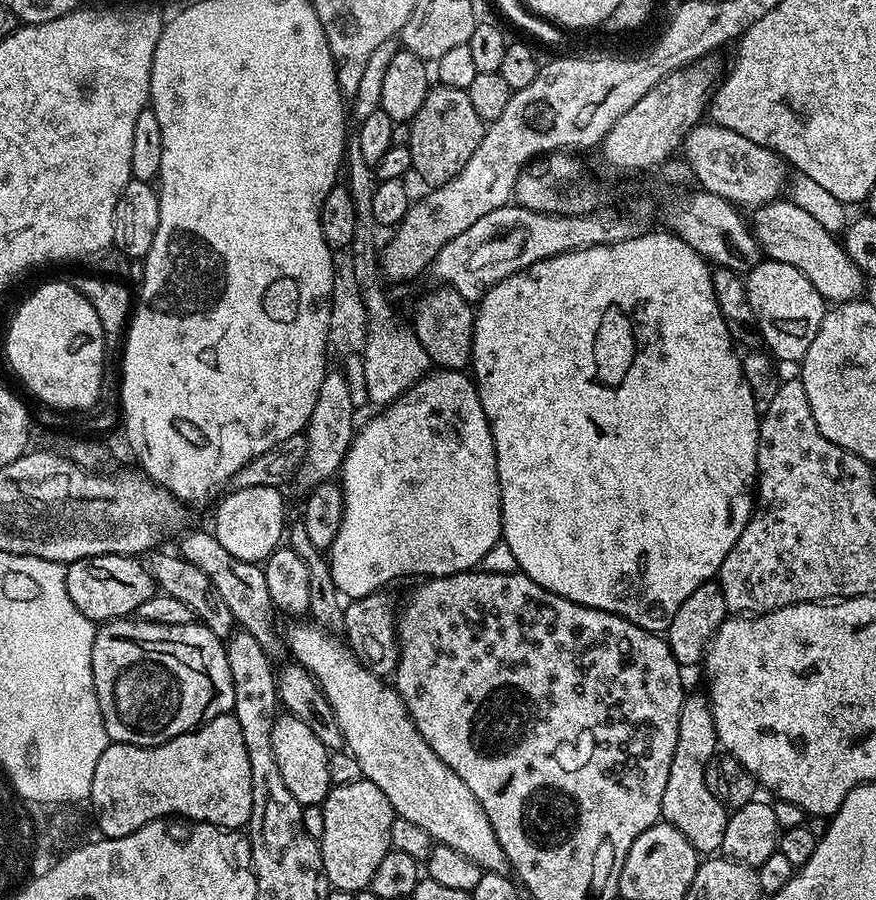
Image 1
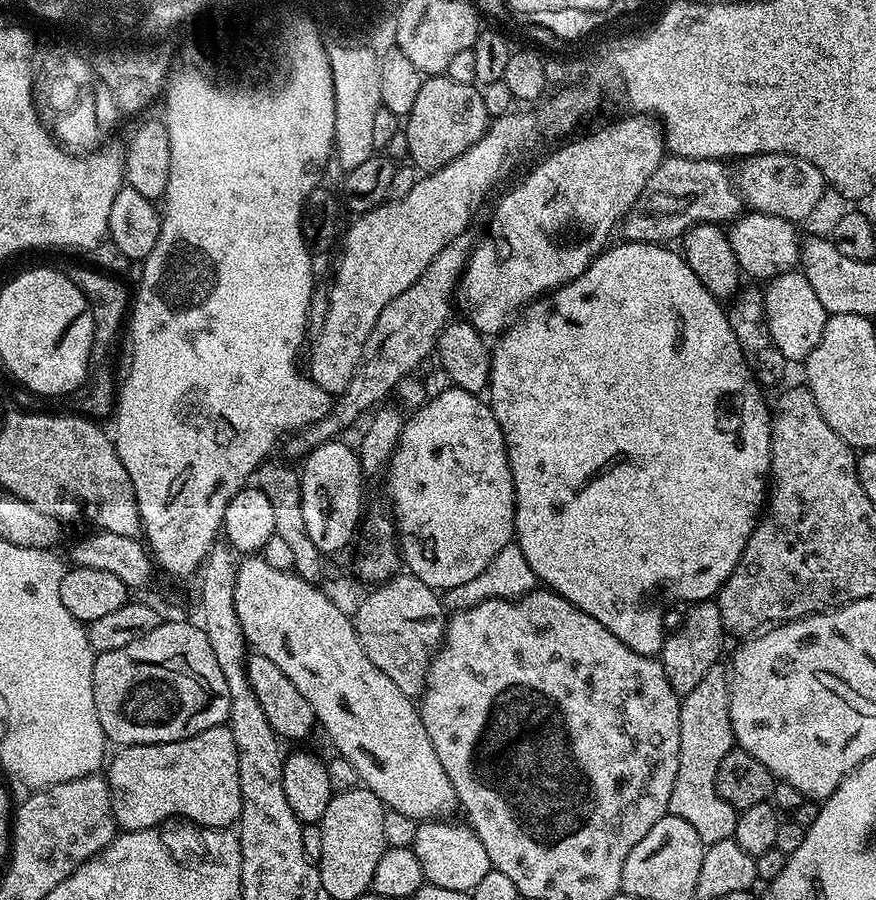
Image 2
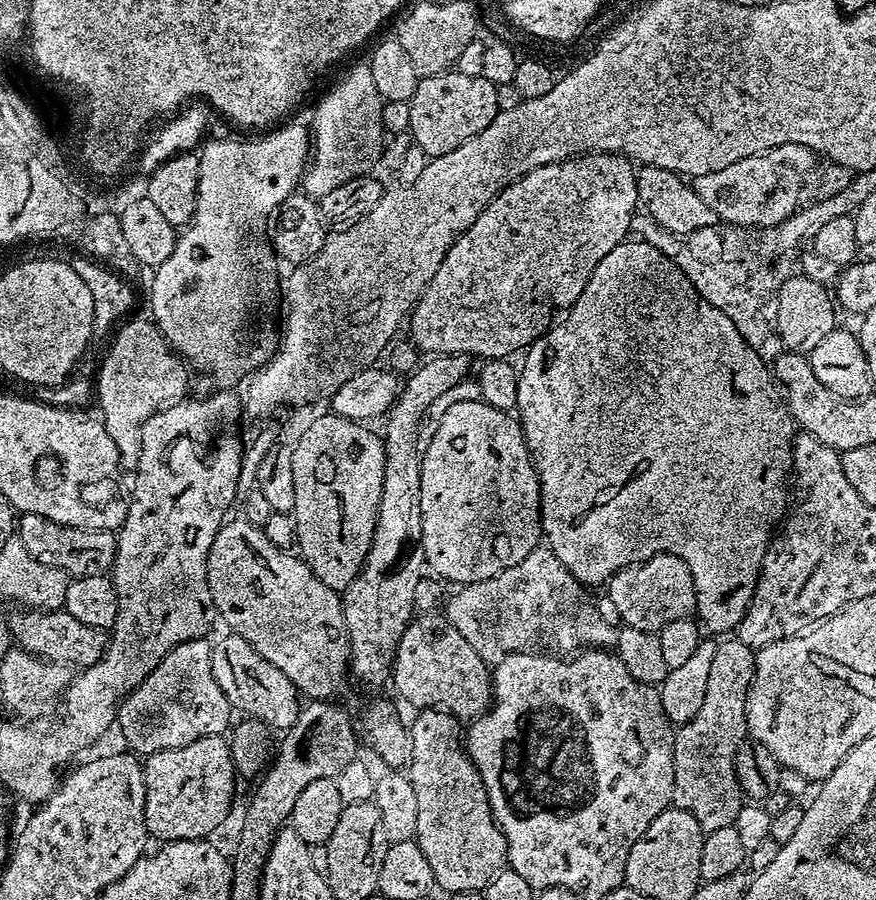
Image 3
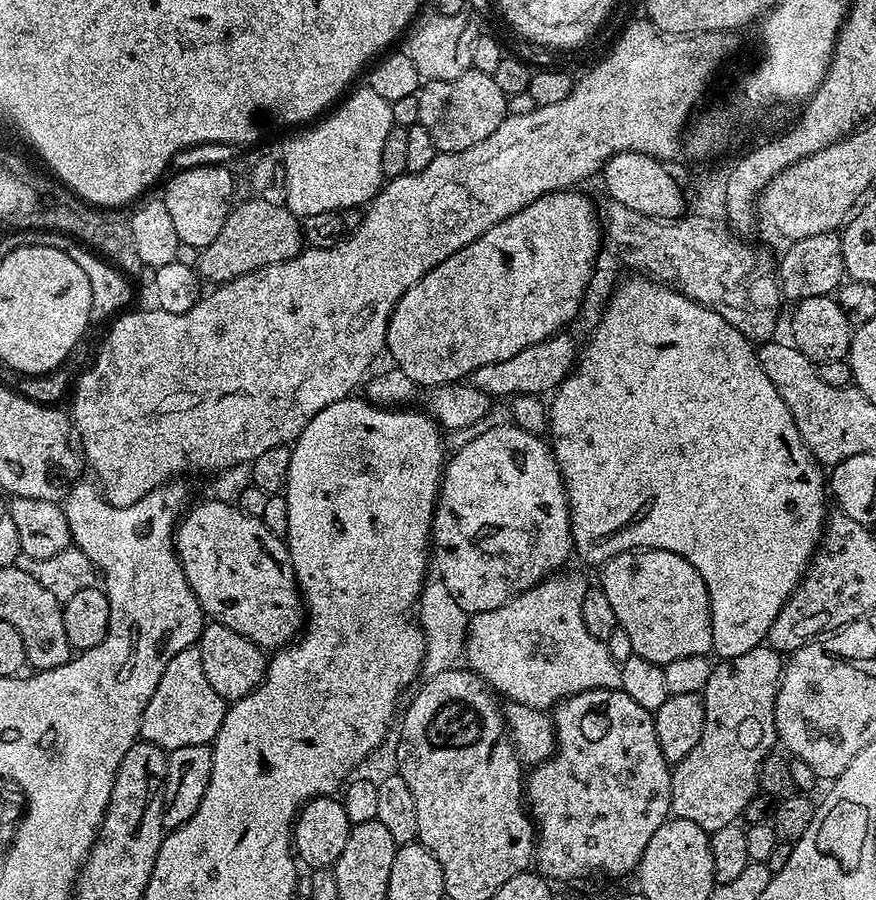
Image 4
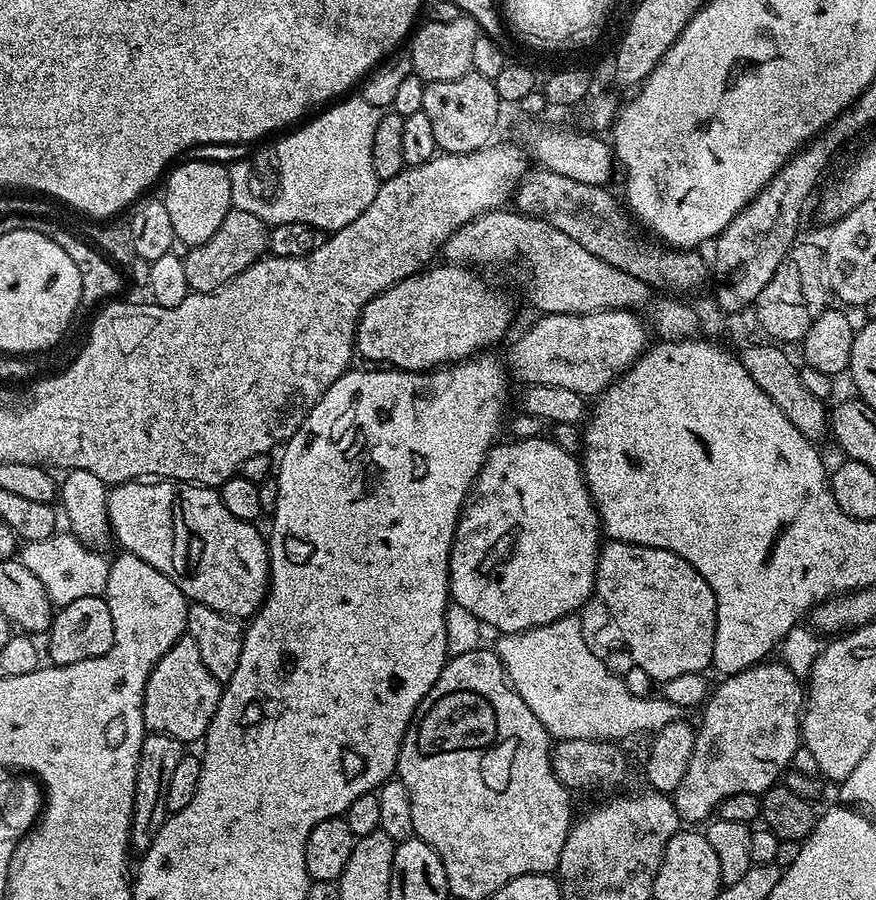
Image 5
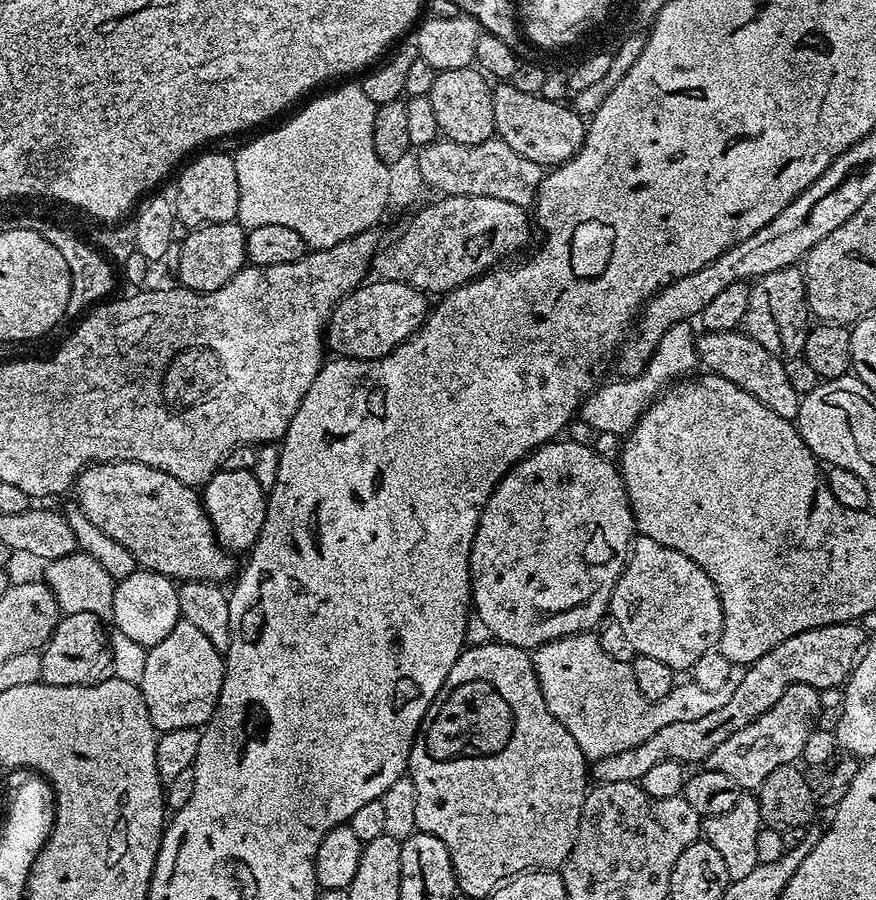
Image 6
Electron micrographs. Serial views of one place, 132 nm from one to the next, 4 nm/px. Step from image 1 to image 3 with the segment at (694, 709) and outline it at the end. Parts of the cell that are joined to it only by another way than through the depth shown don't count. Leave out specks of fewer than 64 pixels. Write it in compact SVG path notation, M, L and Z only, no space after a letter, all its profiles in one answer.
M728 638L723 642L717 643L716 653L714 654L714 662L710 662L710 674L706 677L706 700L702 702L702 710L698 710L696 717L686 725L683 725L675 733L672 745L674 746L674 790L672 791L672 799L675 807L686 810L686 814L690 814L690 818L694 818L694 822L698 822L698 826L704 833L720 831L723 828L730 828L735 825L741 808L744 807L746 800L740 790L740 783L736 777L736 755L741 751L740 743L746 740L748 736L748 723L746 722L746 702L748 701L748 687L752 684L754 678L754 666L756 665L756 652L747 648L739 638Z

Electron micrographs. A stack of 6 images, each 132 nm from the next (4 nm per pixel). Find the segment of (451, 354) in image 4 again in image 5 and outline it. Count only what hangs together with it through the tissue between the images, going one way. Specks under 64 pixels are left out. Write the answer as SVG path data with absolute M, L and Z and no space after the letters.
M440 262L437 268L428 266L423 271L416 272L413 276L407 276L405 280L400 280L393 288L386 292L381 292L380 295L374 297L371 302L365 306L360 315L360 323L356 325L356 342L354 345L355 351L360 352L368 360L381 360L381 365L391 366L396 370L405 372L426 372L435 370L441 366L455 364L461 360L469 359L477 354L483 353L491 344L496 344L504 336L504 331L508 328L508 308L504 304L500 304L500 300L496 296L492 296L491 292L480 282L475 276L471 267L458 264L455 262Z

